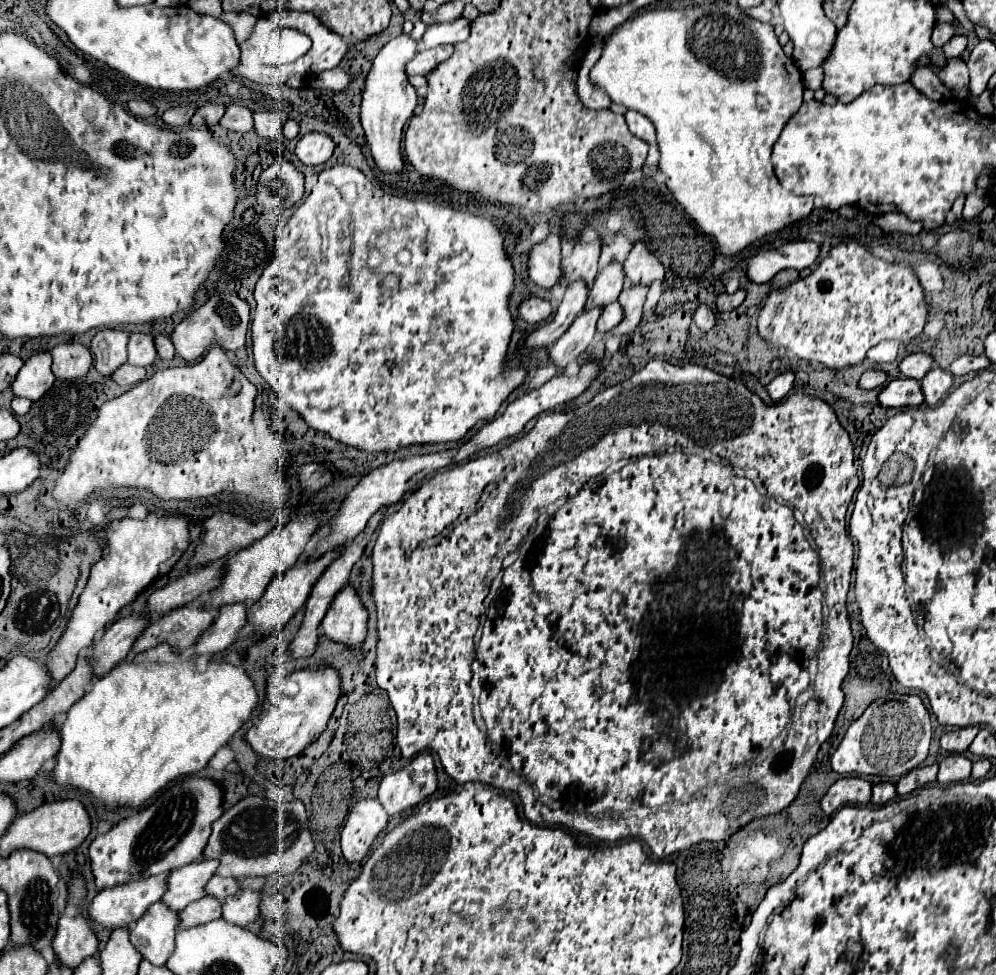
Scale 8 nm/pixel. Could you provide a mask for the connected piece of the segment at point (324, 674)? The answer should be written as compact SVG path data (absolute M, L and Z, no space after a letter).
M333 668L297 670L297 672L289 674L289 676L285 676L277 684L269 684L269 680L267 680L265 704L263 704L263 708L259 712L257 722L253 722L253 726L247 730L245 740L253 748L255 754L259 754L261 758L267 758L267 760L287 760L291 756L297 756L325 730L337 700L339 700L339 674Z

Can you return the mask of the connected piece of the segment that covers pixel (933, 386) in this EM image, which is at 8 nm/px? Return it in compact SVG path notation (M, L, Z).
M933 368L921 380L921 392L925 392L925 404L935 406L951 388L953 376L951 372L943 372L941 368Z

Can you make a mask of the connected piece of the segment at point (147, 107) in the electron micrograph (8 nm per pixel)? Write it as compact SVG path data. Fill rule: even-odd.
M131 100L131 102L127 104L127 108L129 108L129 112L131 112L133 116L137 116L137 118L149 118L149 116L153 116L153 114L157 112L157 108L155 108L153 104L145 102L145 100Z

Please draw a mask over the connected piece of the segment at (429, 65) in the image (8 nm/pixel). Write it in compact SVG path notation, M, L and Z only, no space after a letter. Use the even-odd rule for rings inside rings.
M437 46L431 50L421 50L415 54L413 60L409 60L409 64L405 66L405 72L409 76L413 74L429 74L437 64L441 64L443 60L447 60L453 54L453 46Z

